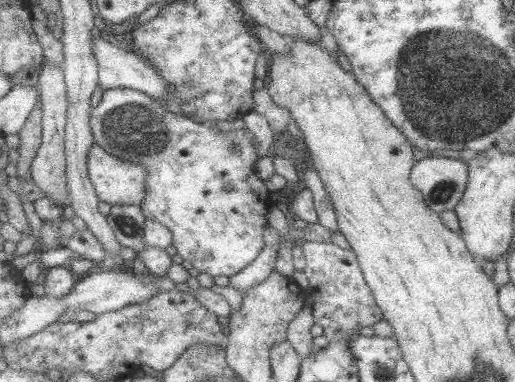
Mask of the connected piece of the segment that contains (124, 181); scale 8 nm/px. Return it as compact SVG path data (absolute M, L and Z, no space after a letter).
M95 145L89 151L89 176L97 189L101 201L111 205L139 205L146 198L146 180L149 170L145 166L117 158L101 146Z

